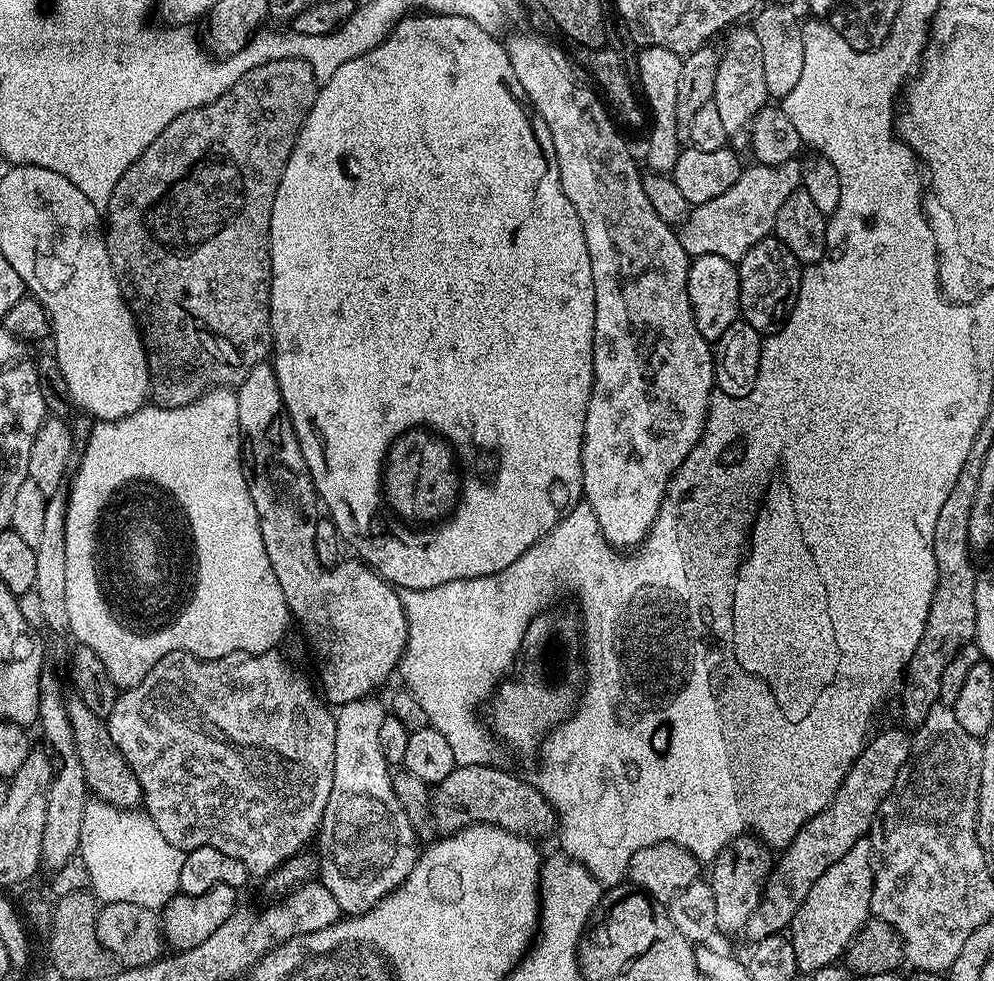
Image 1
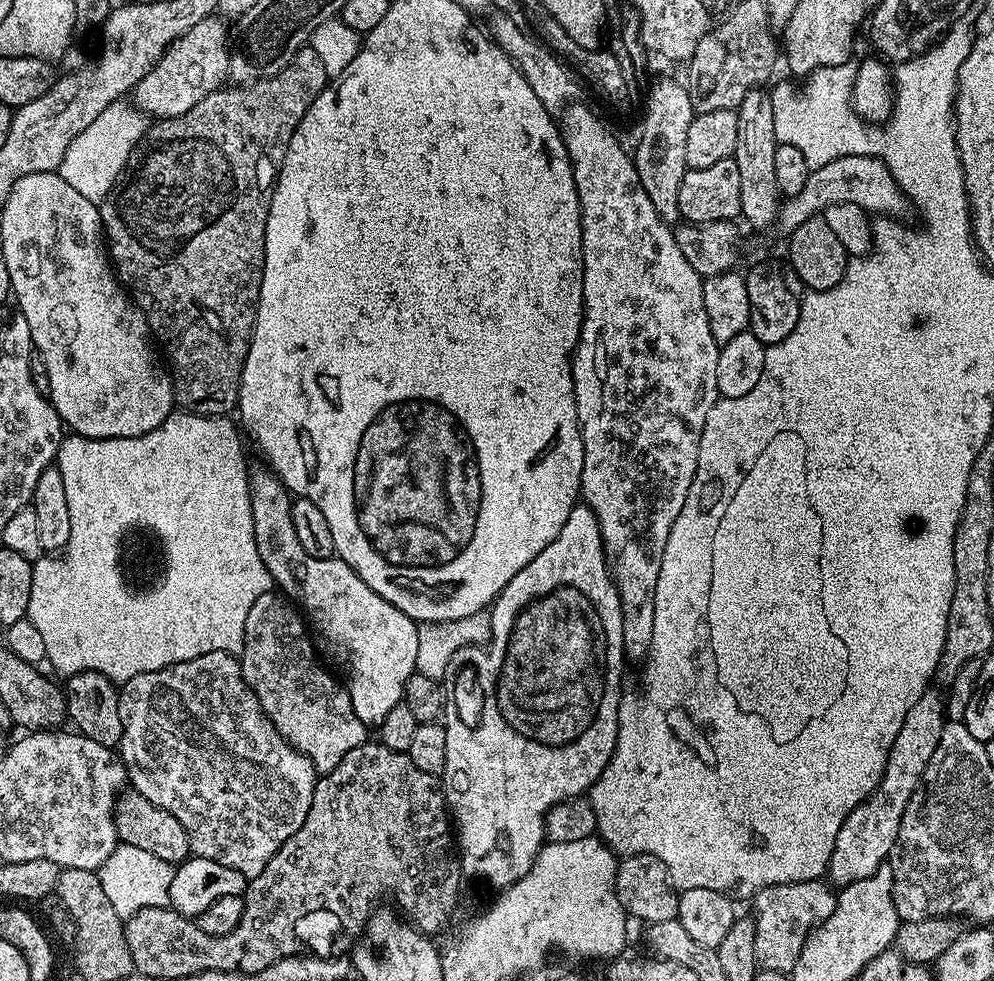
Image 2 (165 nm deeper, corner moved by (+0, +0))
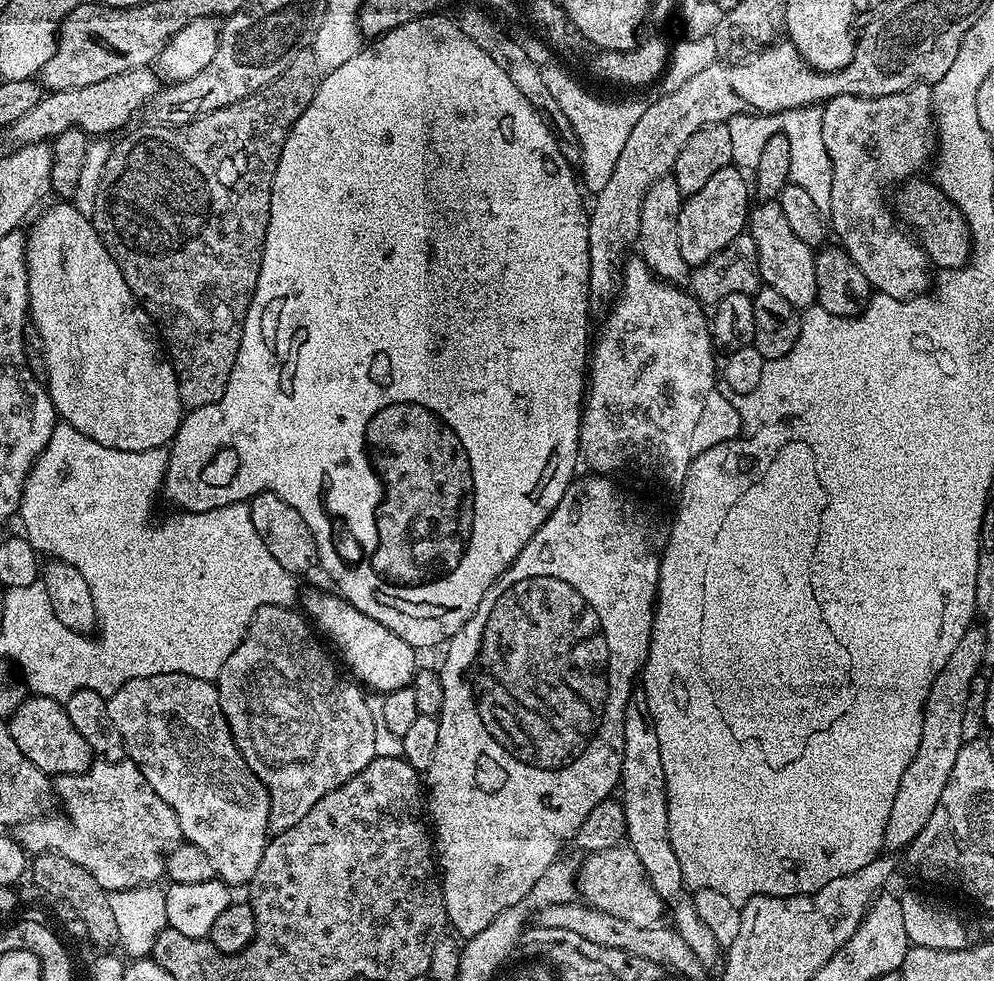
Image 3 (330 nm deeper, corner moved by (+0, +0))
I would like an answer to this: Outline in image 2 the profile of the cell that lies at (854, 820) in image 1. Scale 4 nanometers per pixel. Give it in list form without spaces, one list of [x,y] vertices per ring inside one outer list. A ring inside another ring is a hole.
[[[935,690],[924,692],[922,698],[910,706],[910,714],[906,714],[906,722],[902,730],[898,730],[898,738],[890,750],[880,787],[849,814],[846,822],[842,822],[842,830],[838,830],[826,873],[833,885],[843,886],[870,878],[870,874],[891,857],[898,826],[902,826],[902,814],[919,788],[926,766],[930,766],[930,758],[934,758],[934,750],[938,750],[945,723],[946,700]]]

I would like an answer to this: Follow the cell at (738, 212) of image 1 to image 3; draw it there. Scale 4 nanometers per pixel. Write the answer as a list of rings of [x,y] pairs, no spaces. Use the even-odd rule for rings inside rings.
[[[911,178],[903,181],[895,189],[896,204],[894,212],[905,225],[913,224],[917,228],[920,245],[928,253],[928,259],[937,269],[963,268],[972,255],[972,235],[962,210],[946,198],[946,194],[937,188],[931,179]]]

